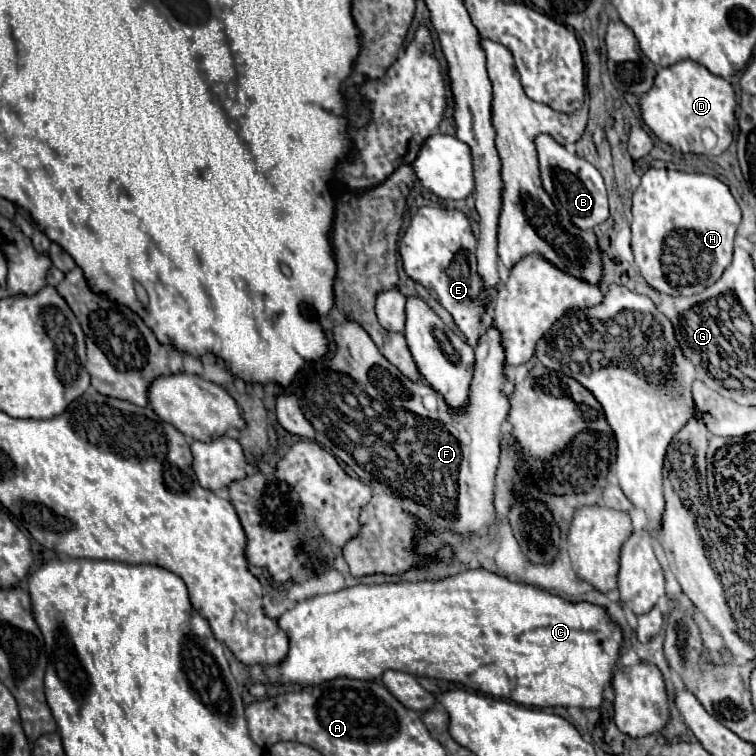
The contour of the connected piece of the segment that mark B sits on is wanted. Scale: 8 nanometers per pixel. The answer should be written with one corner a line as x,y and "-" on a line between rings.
541,134
535,140
539,152
539,168
543,178
543,188
553,198
553,204
559,208
561,216
573,222
581,230
591,230
593,226
605,222
609,218
607,190
601,172
589,164
585,158
567,152
561,144
557,144
551,136

